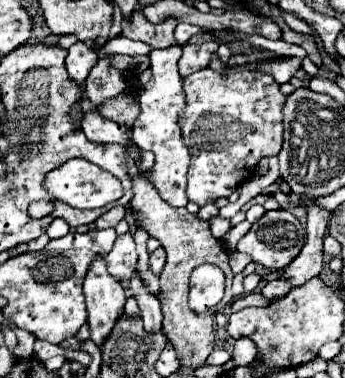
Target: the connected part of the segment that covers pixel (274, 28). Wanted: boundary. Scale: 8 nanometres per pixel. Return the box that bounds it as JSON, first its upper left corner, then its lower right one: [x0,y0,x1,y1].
[259,20,281,40]

